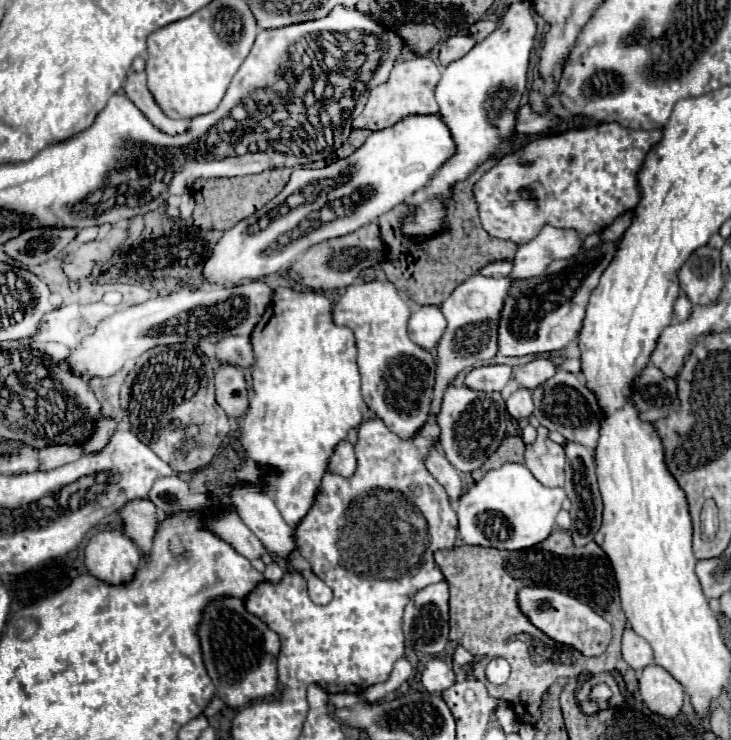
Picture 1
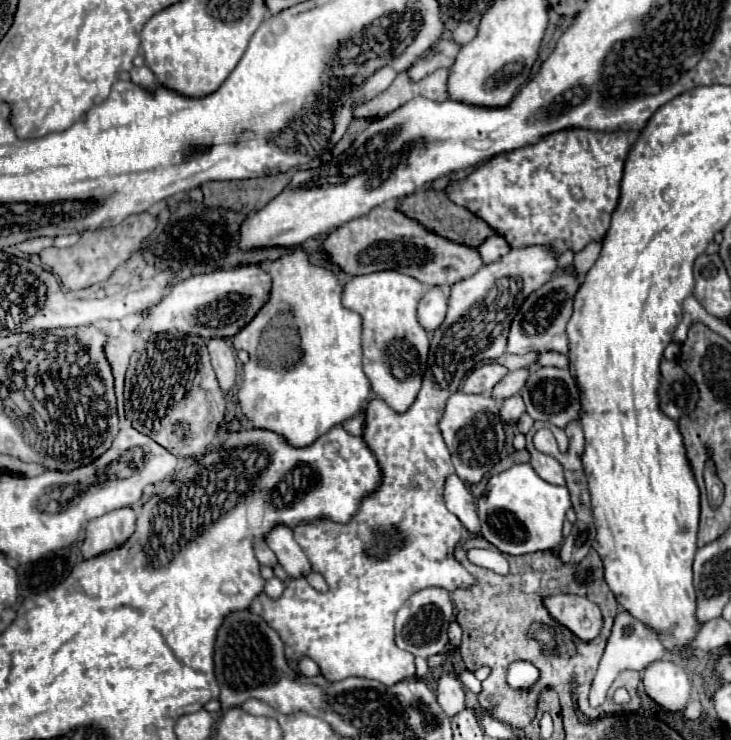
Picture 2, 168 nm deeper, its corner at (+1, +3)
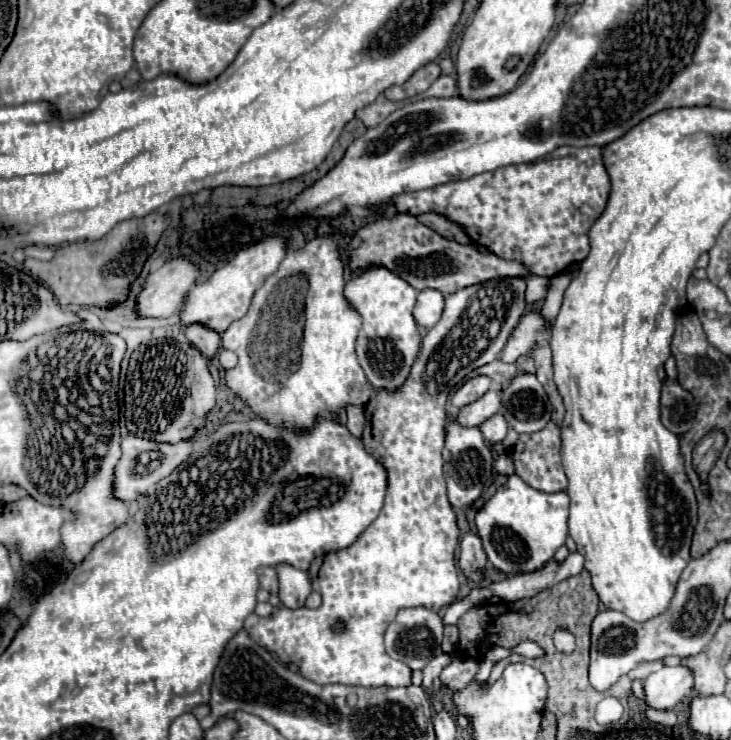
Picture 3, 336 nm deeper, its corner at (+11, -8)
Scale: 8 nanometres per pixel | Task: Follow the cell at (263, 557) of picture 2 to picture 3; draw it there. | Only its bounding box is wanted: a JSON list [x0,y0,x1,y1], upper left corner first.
[258,566,278,592]

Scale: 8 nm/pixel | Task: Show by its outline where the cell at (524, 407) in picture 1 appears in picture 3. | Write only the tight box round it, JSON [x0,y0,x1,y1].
[480,414,508,444]

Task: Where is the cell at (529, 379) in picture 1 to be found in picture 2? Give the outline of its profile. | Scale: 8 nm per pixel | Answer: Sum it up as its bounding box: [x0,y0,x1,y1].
[492,369,528,401]

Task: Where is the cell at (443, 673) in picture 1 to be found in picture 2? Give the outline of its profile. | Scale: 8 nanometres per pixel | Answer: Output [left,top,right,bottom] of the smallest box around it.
[438,673,466,717]

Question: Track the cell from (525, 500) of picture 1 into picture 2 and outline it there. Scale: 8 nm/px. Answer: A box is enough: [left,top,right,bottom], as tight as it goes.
[478,463,570,555]

